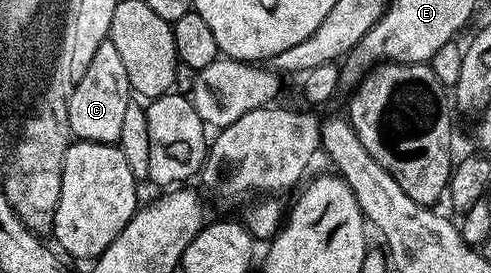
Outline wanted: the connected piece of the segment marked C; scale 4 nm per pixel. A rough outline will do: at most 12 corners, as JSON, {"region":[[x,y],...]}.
{"region":[[116,45],[74,84],[71,136],[117,144],[131,101]]}

